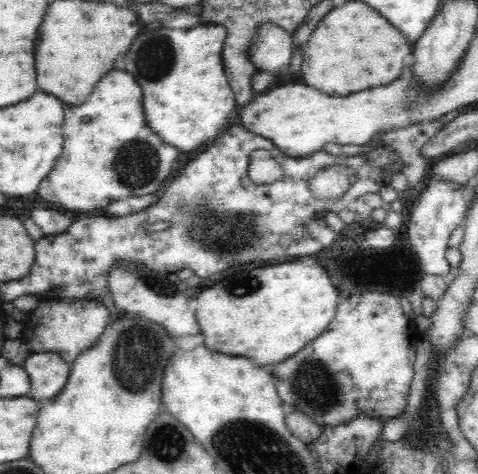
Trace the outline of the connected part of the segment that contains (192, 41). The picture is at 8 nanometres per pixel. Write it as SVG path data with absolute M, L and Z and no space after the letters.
M216 23L189 29L144 28L120 63L143 90L144 117L150 129L182 152L203 148L216 141L230 114L237 109L222 64L226 35L225 26Z

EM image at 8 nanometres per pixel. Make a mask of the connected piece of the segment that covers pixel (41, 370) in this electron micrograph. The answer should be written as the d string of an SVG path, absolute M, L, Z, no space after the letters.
M30 353L20 364L30 379L28 396L38 402L54 398L66 386L71 365L58 353Z

